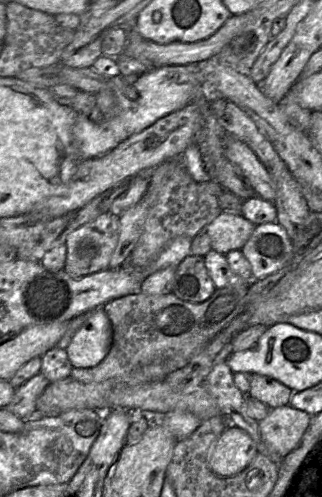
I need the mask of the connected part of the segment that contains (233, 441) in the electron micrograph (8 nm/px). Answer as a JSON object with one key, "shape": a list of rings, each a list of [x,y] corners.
{"shape":[[[229,425],[209,449],[208,465],[221,477],[241,473],[254,459],[259,449],[250,435]]]}

